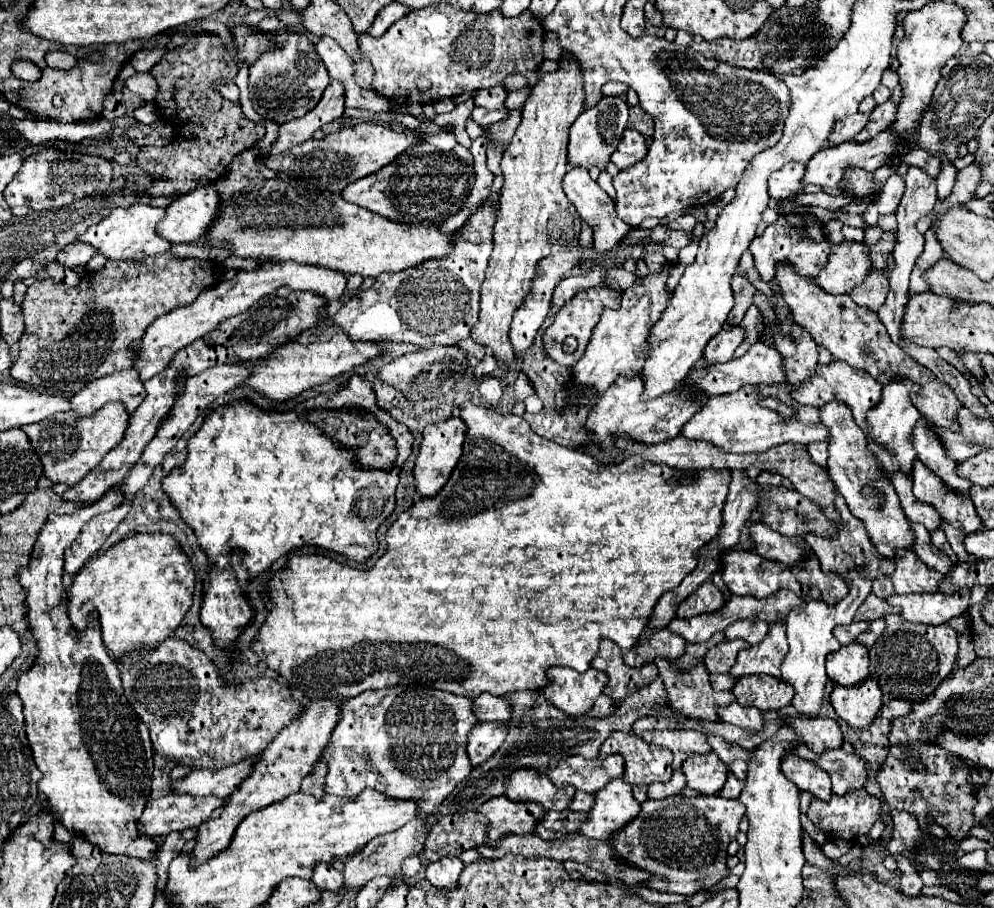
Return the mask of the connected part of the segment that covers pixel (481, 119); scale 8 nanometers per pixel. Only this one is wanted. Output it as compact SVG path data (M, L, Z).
M475 106L473 112L471 112L471 120L475 120L475 122L477 122L479 126L483 126L483 128L487 128L487 126L491 126L493 122L499 122L499 120L503 120L503 118L507 118L507 110L487 110L487 108Z

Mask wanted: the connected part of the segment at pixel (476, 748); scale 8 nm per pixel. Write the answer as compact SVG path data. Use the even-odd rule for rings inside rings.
M485 722L485 724L477 724L467 740L467 754L471 760L471 766L479 766L483 762L487 762L487 758L491 758L491 754L495 754L495 750L503 744L507 736L507 730L499 728L495 722Z

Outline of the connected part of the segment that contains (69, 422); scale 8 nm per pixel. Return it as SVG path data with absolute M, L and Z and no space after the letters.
M111 402L87 418L77 418L77 414L73 412L59 412L51 418L45 418L43 422L23 426L21 430L31 438L35 454L39 454L39 460L43 464L43 476L49 478L53 484L73 486L89 470L93 470L109 450L113 450L121 442L127 420L129 414L125 406L119 402Z

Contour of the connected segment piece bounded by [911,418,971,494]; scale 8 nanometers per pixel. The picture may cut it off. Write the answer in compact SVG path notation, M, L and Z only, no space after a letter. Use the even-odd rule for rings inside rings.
M921 418L913 430L913 446L917 450L917 458L931 470L935 472L949 488L959 490L961 494L969 494L971 482L967 482L965 478L959 478L955 474L955 466L957 462L947 458L941 442L937 440L937 436L931 432L931 424L927 418Z

